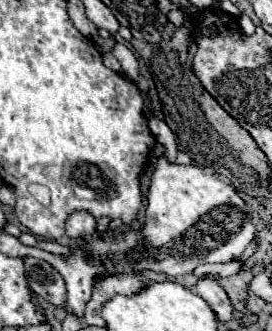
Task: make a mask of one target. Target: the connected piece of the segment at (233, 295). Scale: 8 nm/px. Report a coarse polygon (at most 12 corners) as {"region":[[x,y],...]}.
{"region":[[254,270],[218,278],[234,310],[246,310]]}

